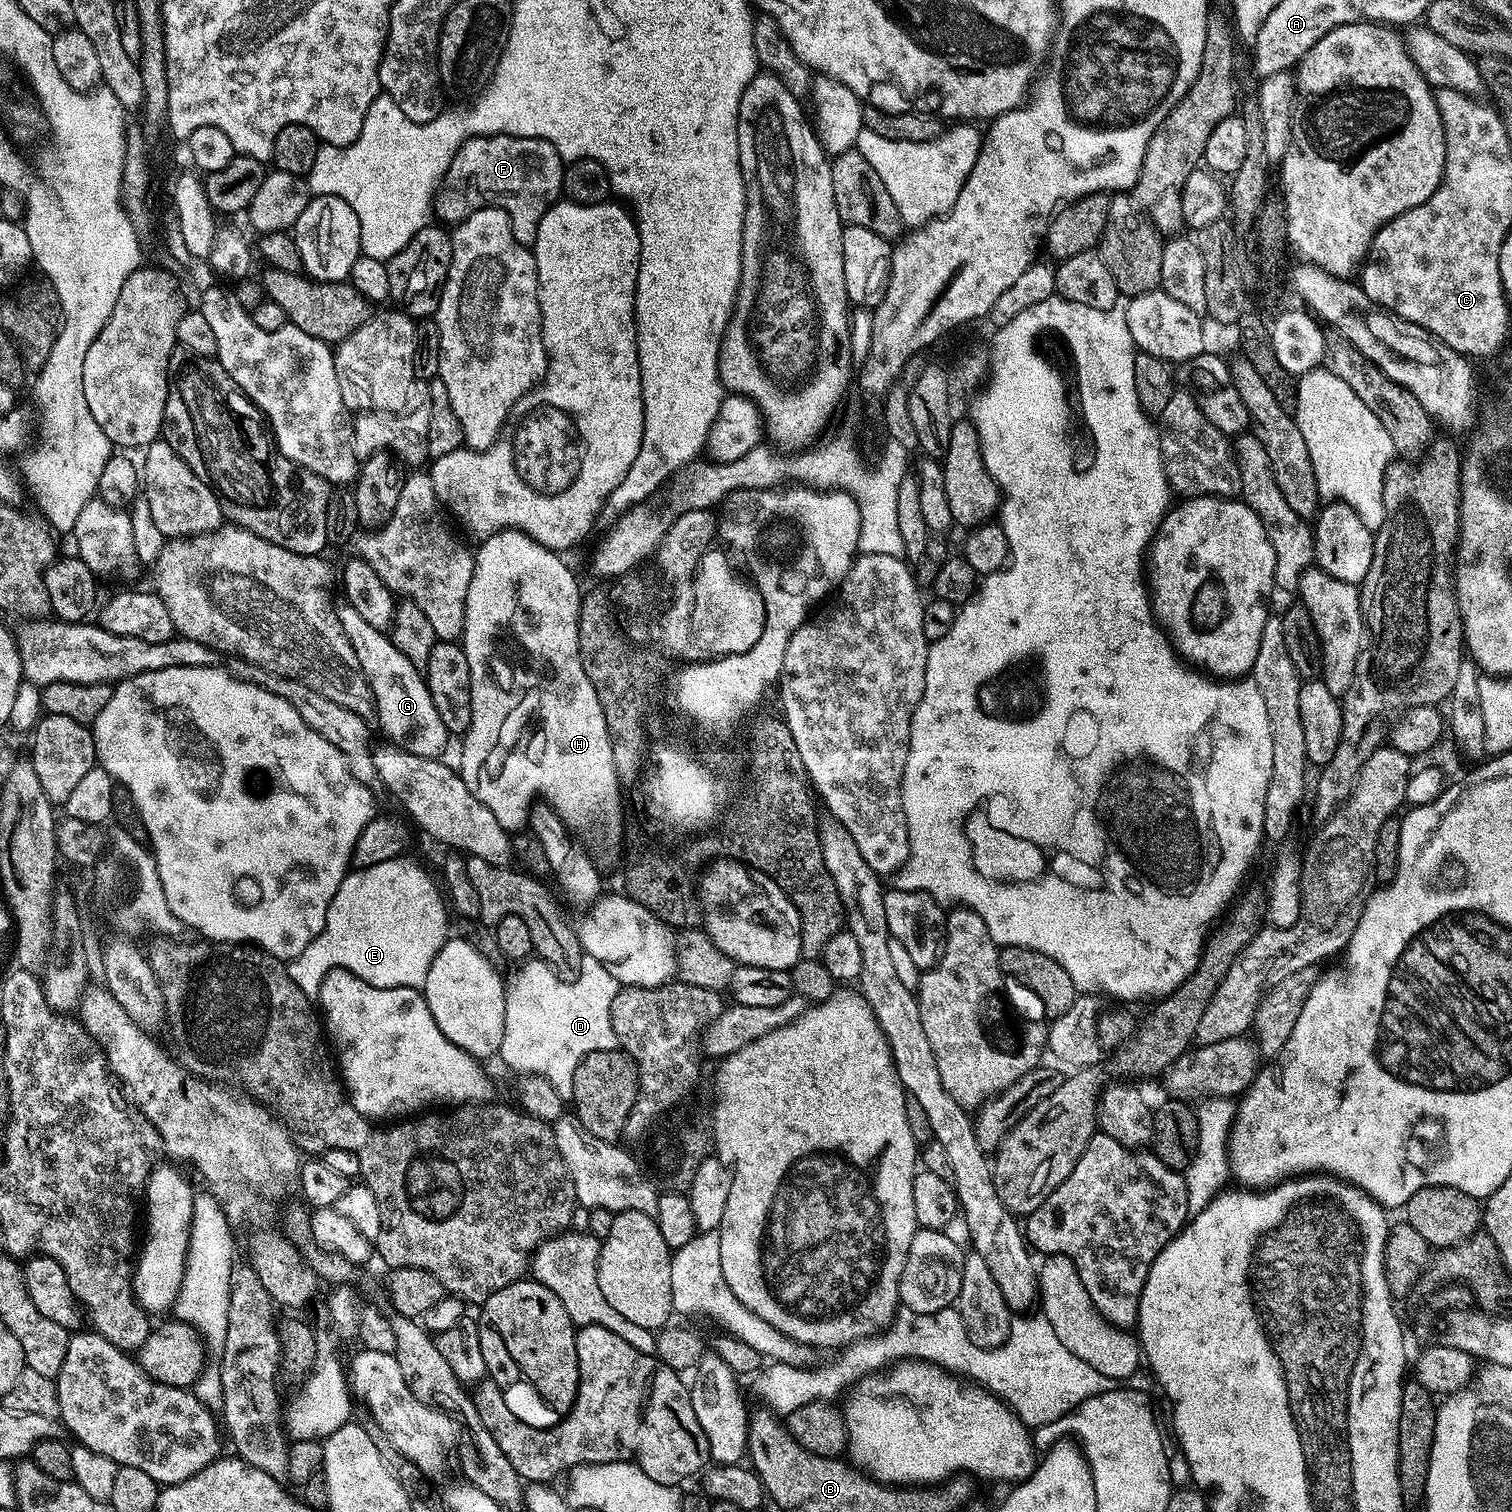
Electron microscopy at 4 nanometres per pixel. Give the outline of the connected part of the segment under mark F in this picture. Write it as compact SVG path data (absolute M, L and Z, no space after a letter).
M471 136L454 154L446 174L440 179L440 187L432 197L431 211L435 219L437 216L441 220L437 220L441 225L455 226L480 208L501 208L506 210L510 218L514 238L532 246L538 238L538 226L546 210L550 210L561 199L565 167L565 161L561 160L556 147L545 140L521 136Z

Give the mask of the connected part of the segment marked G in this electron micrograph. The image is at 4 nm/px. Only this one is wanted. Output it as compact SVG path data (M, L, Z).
M340 602L340 605L337 603L334 609L350 646L354 646L354 654L358 654L358 666L362 666L362 674L366 674L368 679L372 700L376 703L376 720L378 725L380 724L381 730L388 735L385 737L391 743L406 749L410 754L439 757L440 751L447 746L448 740L450 741L450 733L446 730L446 726L442 726L442 718L438 718L438 710L434 710L434 702L430 698L428 681L423 671L416 668L414 662L410 662L410 658L406 658L406 654L402 654L402 650L398 650L398 646L394 646L388 632L374 630L374 626L370 626L370 622L366 622L358 615L358 610L354 610L354 606Z

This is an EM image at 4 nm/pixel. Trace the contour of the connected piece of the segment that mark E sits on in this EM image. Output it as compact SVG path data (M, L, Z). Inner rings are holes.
M408 859L378 862L378 866L356 868L345 876L342 886L338 886L338 894L334 894L326 910L323 930L312 939L310 946L306 946L306 950L302 950L302 954L295 956L287 965L290 978L294 978L296 985L307 996L319 997L322 982L335 968L354 974L362 982L375 988L423 989L430 962L434 962L438 950L450 936L449 909L441 889L438 884L436 889L436 884L428 877L427 870Z

